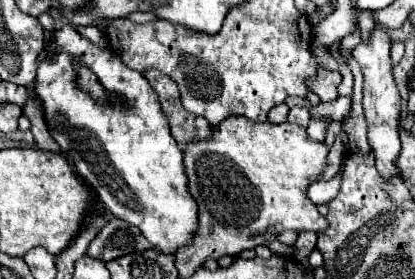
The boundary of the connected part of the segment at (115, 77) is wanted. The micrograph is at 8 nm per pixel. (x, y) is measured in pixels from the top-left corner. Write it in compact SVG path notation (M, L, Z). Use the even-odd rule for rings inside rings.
M69 24L55 32L55 42L57 42L59 54L55 54L51 62L43 60L39 64L37 78L31 86L35 98L43 106L43 118L53 140L59 144L61 152L73 160L77 174L81 174L97 190L101 202L105 204L107 210L111 210L115 218L121 218L129 222L131 226L137 226L143 232L143 236L151 244L155 244L155 248L159 248L159 252L173 254L179 246L189 244L193 240L193 234L197 228L197 206L195 206L195 200L187 192L183 152L169 132L169 122L161 110L155 90L151 88L151 84L145 80L141 72L127 68L119 60L117 52L99 48L93 42L89 44L89 40L83 38ZM75 64L87 66L101 82L105 94L113 94L117 102L115 104L99 102L89 92L83 92L77 84L79 74L73 68ZM73 92L75 92L75 102L67 102L73 96Z

